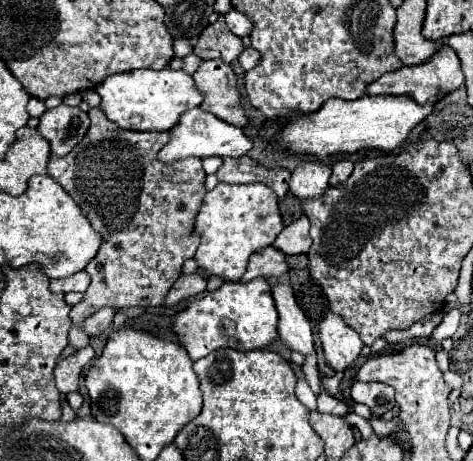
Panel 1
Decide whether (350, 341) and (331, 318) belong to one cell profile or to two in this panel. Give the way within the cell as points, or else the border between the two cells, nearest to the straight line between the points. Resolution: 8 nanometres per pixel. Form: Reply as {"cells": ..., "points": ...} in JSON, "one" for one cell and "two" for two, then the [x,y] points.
{"cells":"one","points":[[339,343]]}

